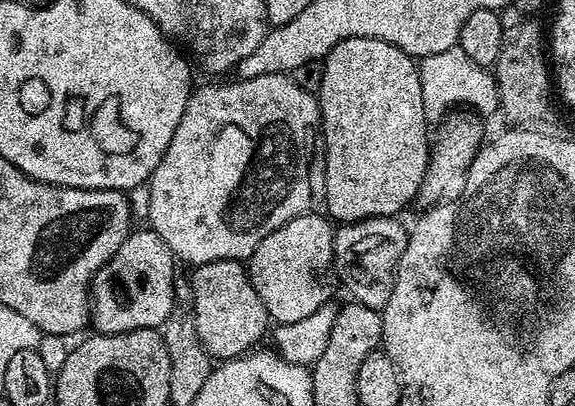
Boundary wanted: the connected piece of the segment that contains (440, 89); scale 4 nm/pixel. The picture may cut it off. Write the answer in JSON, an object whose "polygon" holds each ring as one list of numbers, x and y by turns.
{"polygon":[[459,47,420,57,419,82,423,86,423,110,426,121,440,122,454,110,468,110,481,118,498,111,499,90,494,73,471,62,471,58,467,58,467,54,463,54]]}

